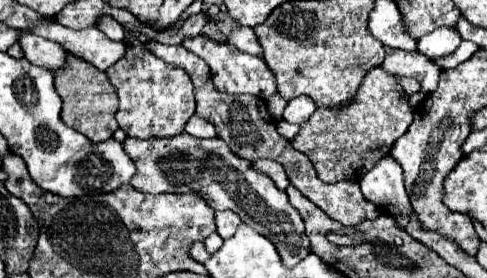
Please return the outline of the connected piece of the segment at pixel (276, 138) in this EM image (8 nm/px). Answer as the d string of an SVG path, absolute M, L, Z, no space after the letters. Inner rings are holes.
M146 41L144 45L150 53L154 53L162 61L166 61L166 65L182 67L190 75L190 79L194 83L194 95L196 95L196 115L204 117L206 121L216 125L218 137L222 137L238 157L248 159L248 161L264 159L264 157L278 161L284 167L290 183L294 187L298 187L302 191L302 195L306 195L314 205L324 209L324 213L328 217L340 221L342 225L358 225L364 219L374 219L380 215L378 207L374 207L370 201L364 199L364 195L360 193L360 185L356 181L338 181L338 183L320 181L310 159L304 153L296 151L292 147L292 143L276 131L276 121L268 115L266 101L262 101L258 97L250 97L250 95L236 97L236 95L218 91L212 83L208 65L200 57L196 57L194 53L184 49L182 45L162 45L158 41Z

